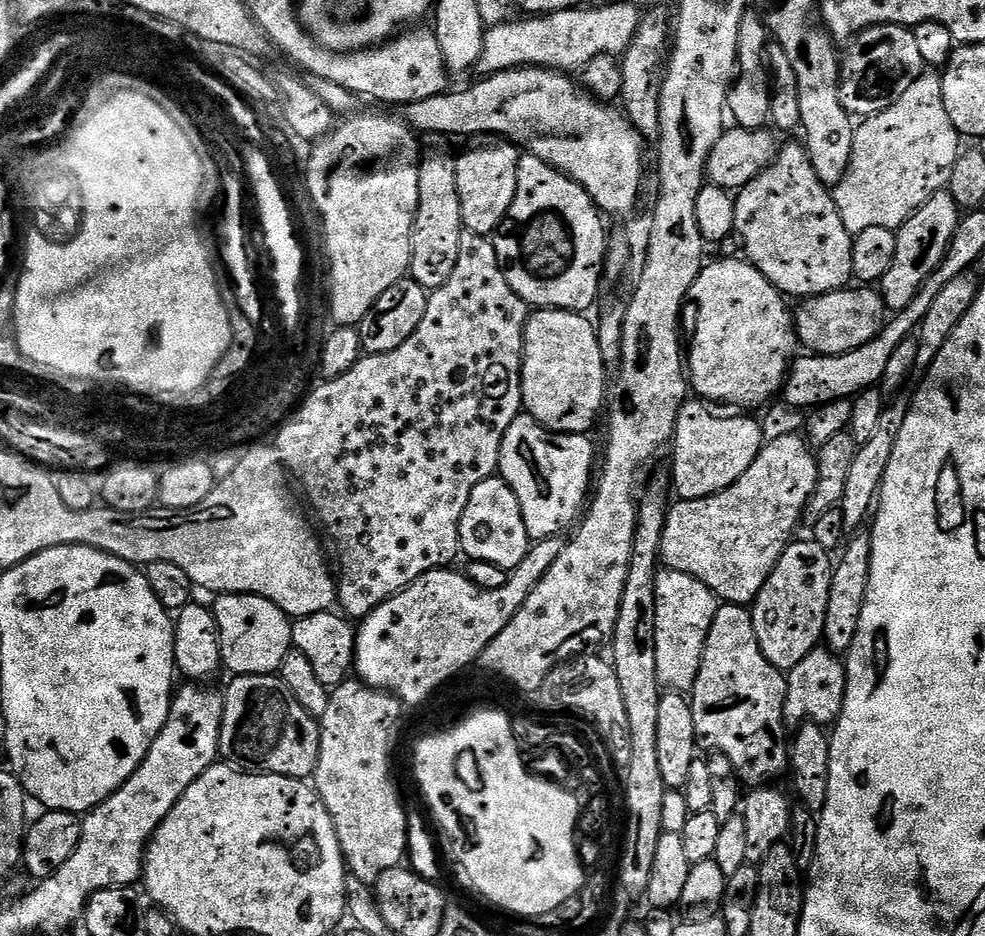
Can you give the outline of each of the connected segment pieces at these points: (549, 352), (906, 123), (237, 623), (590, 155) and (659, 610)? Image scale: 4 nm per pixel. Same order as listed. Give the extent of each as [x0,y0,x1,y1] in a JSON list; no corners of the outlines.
[[522,308,610,433],[831,70,962,238],[215,594,292,676],[402,68,645,217],[654,571,718,690]]

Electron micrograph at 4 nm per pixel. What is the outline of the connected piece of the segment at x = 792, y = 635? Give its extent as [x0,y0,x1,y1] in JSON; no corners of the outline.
[750,538,834,674]

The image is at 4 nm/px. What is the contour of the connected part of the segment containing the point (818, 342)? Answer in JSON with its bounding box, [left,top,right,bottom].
[794,286,888,356]

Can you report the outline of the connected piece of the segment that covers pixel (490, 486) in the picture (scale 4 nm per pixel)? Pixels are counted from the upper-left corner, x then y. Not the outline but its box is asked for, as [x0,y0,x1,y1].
[460,475,530,570]

